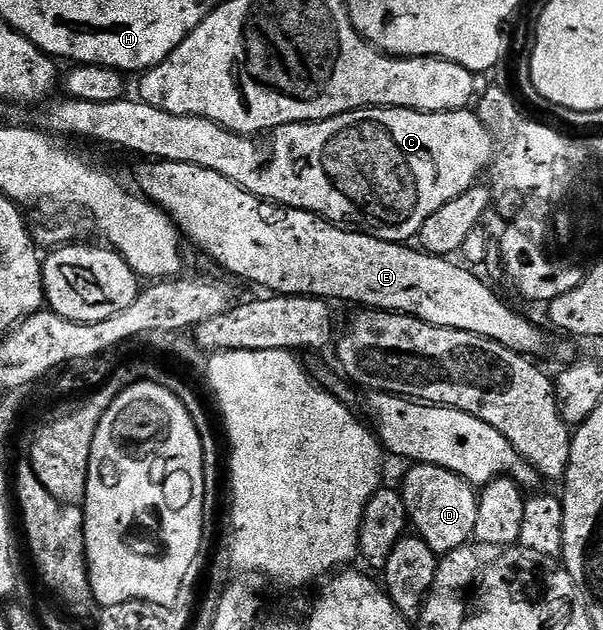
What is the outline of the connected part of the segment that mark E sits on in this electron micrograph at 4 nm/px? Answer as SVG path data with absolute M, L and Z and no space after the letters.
M152 160L151 162L144 162L140 169L136 172L136 180L140 183L139 191L143 193L147 199L151 200L153 204L156 205L157 208L160 208L170 217L173 222L176 223L176 227L180 229L181 233L185 237L188 236L192 240L197 240L200 243L201 248L204 250L205 254L209 256L212 260L217 260L218 263L221 264L222 267L225 268L226 271L229 272L232 276L237 276L240 280L249 280L252 284L257 284L258 287L264 288L260 289L263 290L265 293L268 294L275 294L277 296L316 296L319 300L327 300L329 302L337 302L336 300L345 300L348 304L360 304L356 306L363 306L365 309L368 310L379 310L381 312L400 312L403 316L417 316L418 319L426 321L427 324L433 324L434 326L438 326L439 328L453 328L454 330L466 330L470 334L474 334L475 336L485 336L486 338L490 338L494 342L498 342L502 346L506 346L510 350L514 350L519 354L519 356L526 356L529 358L540 358L536 356L540 356L543 354L544 351L548 348L548 340L544 337L544 332L542 329L539 328L538 325L535 324L532 320L527 320L526 317L523 316L520 312L515 312L514 309L511 308L510 305L507 304L506 301L503 300L502 297L499 296L498 293L495 292L494 289L491 288L490 285L487 284L484 280L479 280L478 277L475 276L473 269L471 267L465 266L463 263L455 264L457 261L452 258L445 258L442 256L431 256L429 252L421 250L419 247L409 246L407 243L402 244L395 244L394 242L390 242L389 240L379 240L377 236L370 236L367 232L363 230L349 230L347 227L333 224L332 221L324 219L323 216L316 216L313 212L307 212L306 210L302 210L301 208L288 208L285 204L273 204L271 200L261 200L260 197L255 196L254 194L250 194L246 191L242 186L238 186L233 182L230 178L226 178L226 174L218 174L218 170L206 170L206 166L198 166L194 162L170 162L169 160Z

